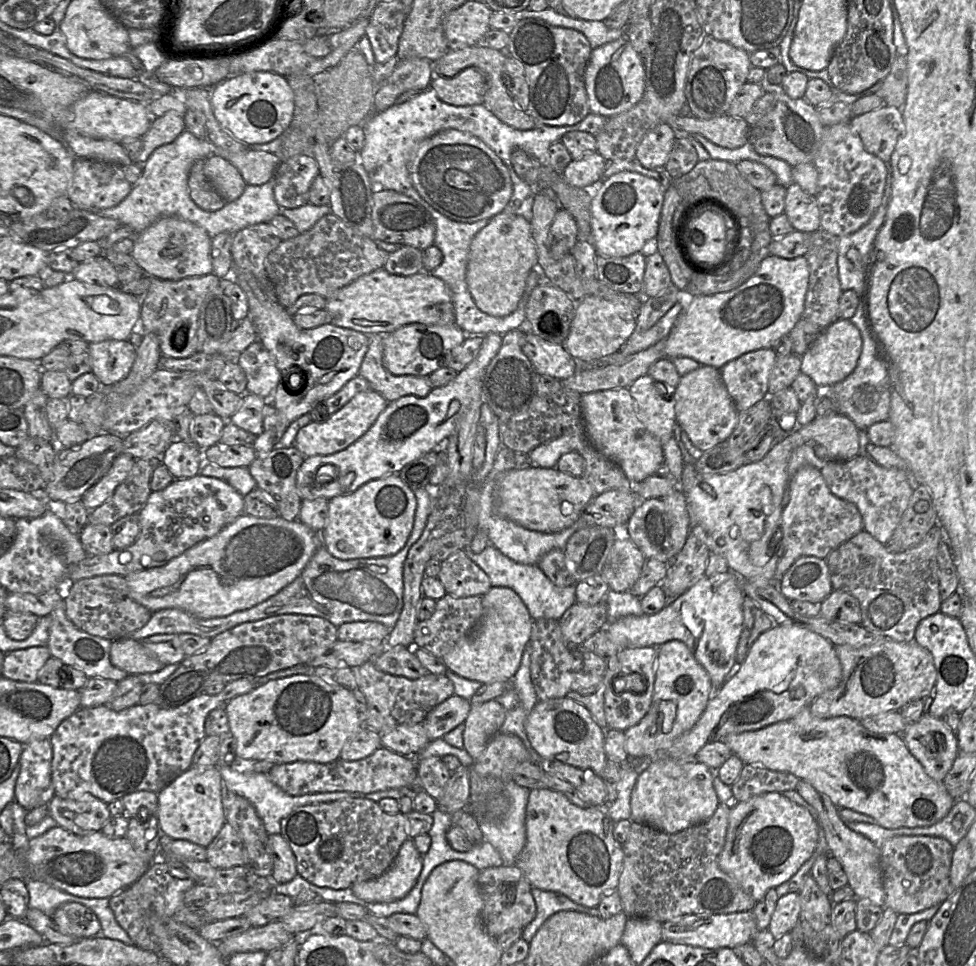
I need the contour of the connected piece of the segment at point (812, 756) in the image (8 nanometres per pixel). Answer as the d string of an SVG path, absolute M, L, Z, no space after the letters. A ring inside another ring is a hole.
M810 705L793 718L779 721L758 730L727 735L722 739L744 764L764 766L778 772L789 772L827 795L837 808L849 808L873 817L884 828L931 826L944 818L955 800L941 781L932 779L910 753L901 734L874 733L850 717L827 719L812 715Z

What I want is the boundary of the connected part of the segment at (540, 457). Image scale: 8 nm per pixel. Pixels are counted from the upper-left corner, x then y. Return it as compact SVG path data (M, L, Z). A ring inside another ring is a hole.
M563 435L541 444L527 454L530 466L556 468L559 458L568 452L577 451L578 435Z

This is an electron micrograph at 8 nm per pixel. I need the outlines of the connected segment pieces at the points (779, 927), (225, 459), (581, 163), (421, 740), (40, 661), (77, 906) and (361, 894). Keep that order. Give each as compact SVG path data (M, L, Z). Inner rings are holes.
M791 892L780 897L768 926L772 936L777 939L790 933L799 921L800 911L799 893Z
M218 442L203 450L204 462L221 467L249 467L256 457L252 445L226 445Z
M597 151L586 153L577 160L572 160L563 172L564 179L579 188L591 186L600 180L608 161Z
M422 723L399 725L381 734L381 746L404 756L415 756L429 742Z
M47 646L6 653L2 666L2 677L24 683L37 682L39 670L50 657Z
M66 902L52 915L59 930L76 938L90 938L100 934L101 925L97 916L80 903Z
M412 838L400 847L392 866L380 877L357 882L351 886L360 899L387 903L404 898L414 887L422 869L422 856Z

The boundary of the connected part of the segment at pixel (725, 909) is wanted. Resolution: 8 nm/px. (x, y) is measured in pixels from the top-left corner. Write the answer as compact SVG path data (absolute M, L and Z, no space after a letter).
M719 803L707 821L677 833L666 833L644 823L631 823L627 839L622 844L623 867L616 889L622 902L622 911L627 917L647 918L664 923L684 915L730 914L753 910L756 901L718 865L718 857L726 840L730 810L726 803Z

